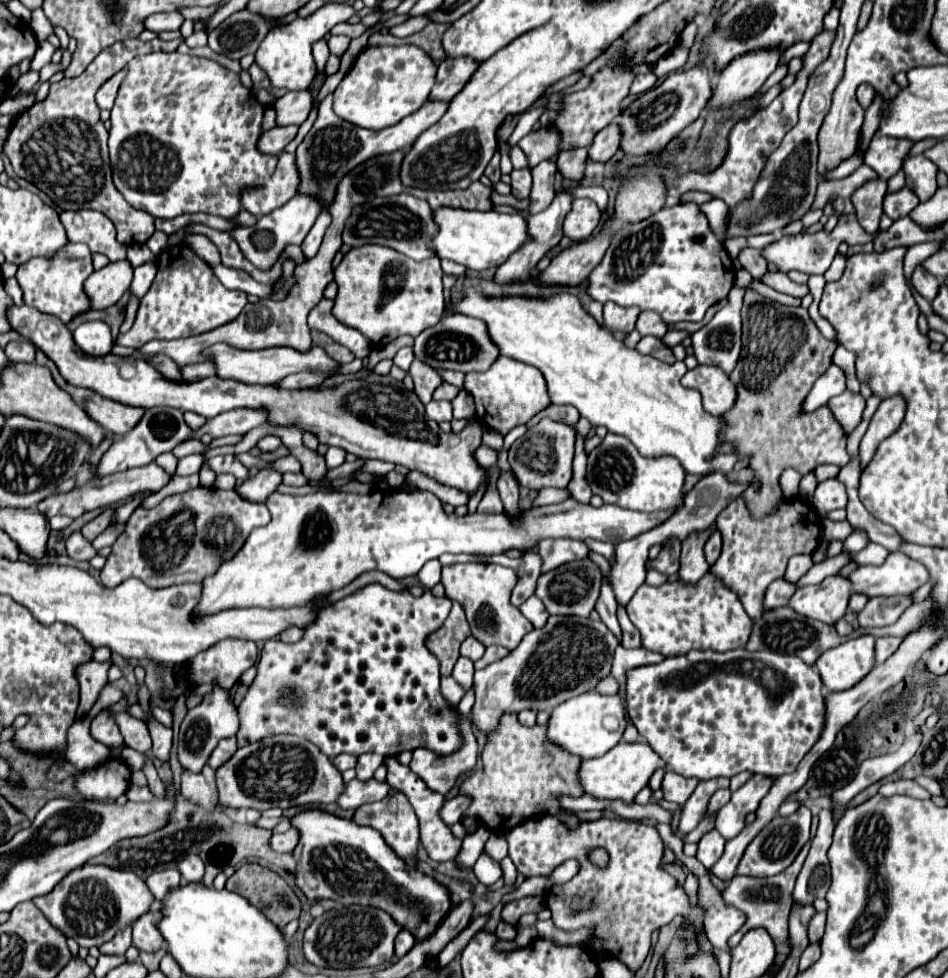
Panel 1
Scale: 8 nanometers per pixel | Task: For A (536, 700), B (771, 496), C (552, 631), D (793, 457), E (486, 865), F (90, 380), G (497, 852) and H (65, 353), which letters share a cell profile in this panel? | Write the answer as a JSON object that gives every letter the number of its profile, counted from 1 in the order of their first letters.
{"A":1,"B":2,"C":1,"D":2,"E":3,"F":4,"G":5,"H":4}

